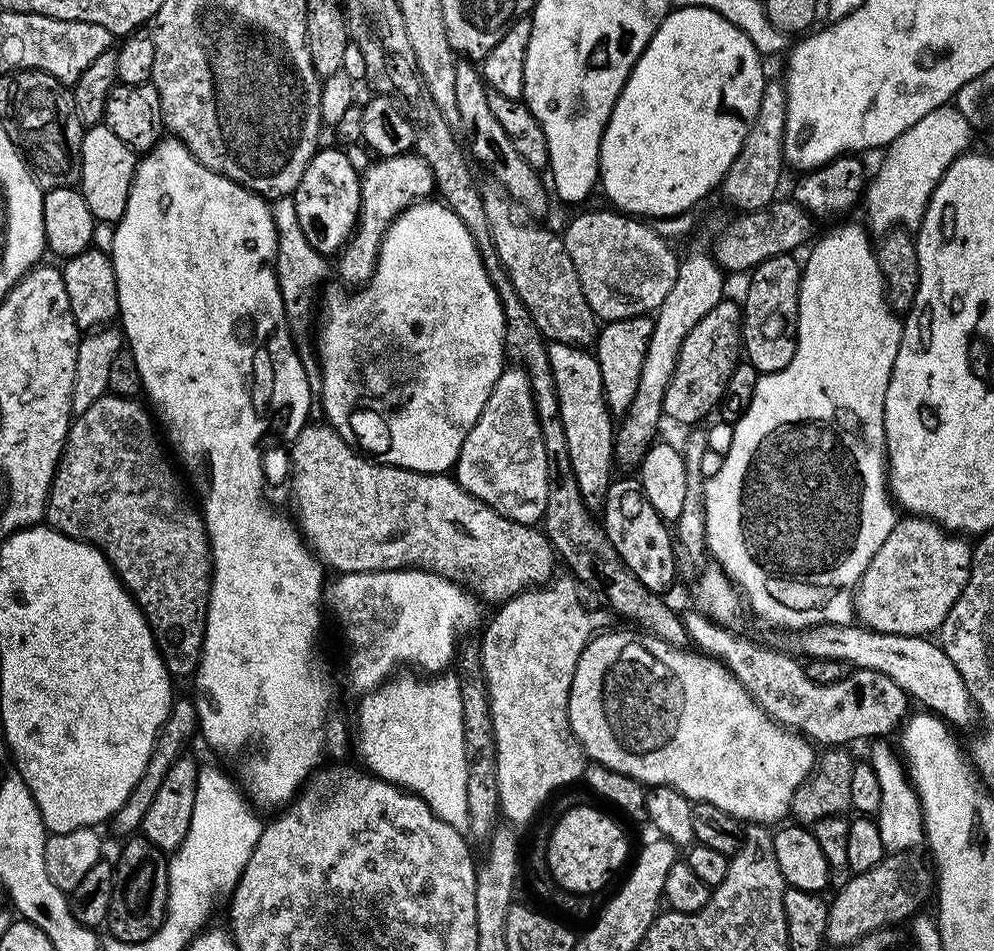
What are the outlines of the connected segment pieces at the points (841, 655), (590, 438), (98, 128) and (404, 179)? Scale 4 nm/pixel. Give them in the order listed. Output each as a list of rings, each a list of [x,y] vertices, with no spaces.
[[[851,623],[818,624],[814,628],[805,628],[797,635],[800,637],[796,640],[795,651],[804,658],[830,658],[846,662],[853,669],[878,670],[886,674],[886,678],[894,678],[894,682],[898,682],[898,686],[902,686],[915,703],[916,700],[920,703],[921,709],[939,716],[949,725],[958,724],[964,728],[972,719],[977,719],[978,706],[970,698],[966,682],[962,682],[958,666],[950,662],[935,639],[927,635],[901,636],[898,632],[877,632],[867,626],[856,627],[855,623]]]
[[[549,343],[548,357],[578,489],[588,508],[603,509],[608,487],[614,479],[614,417],[602,390],[602,370],[598,370],[595,355],[588,348],[573,344]]]
[[[104,123],[85,127],[80,151],[80,183],[78,185],[90,206],[93,216],[100,222],[115,222],[122,218],[126,202],[130,198],[130,186],[136,173],[137,153],[132,151],[114,130]]]
[[[409,154],[406,156],[386,156],[375,161],[368,169],[363,169],[360,178],[360,220],[356,231],[348,243],[340,249],[335,261],[336,272],[340,275],[339,283],[344,286],[363,286],[376,269],[376,259],[380,253],[380,243],[390,226],[412,204],[418,204],[433,195],[436,183],[430,166],[423,156]]]

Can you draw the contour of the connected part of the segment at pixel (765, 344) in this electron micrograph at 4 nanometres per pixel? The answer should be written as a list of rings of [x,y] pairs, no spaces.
[[[792,254],[766,258],[766,262],[750,272],[749,296],[742,300],[742,352],[747,363],[754,365],[760,374],[782,370],[790,366],[790,358],[794,358],[798,322],[796,302],[802,275],[801,261],[796,258]]]

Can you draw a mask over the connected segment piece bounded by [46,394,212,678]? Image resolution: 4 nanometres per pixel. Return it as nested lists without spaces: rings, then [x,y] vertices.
[[[105,394],[90,410],[73,419],[64,453],[56,463],[52,488],[48,491],[46,524],[75,540],[87,540],[103,552],[148,619],[169,676],[191,677],[200,663],[200,647],[204,641],[208,591],[212,589],[212,547],[203,515],[197,505],[195,508],[188,501],[172,469],[173,461],[158,435],[157,425],[149,409],[140,402],[131,396]]]

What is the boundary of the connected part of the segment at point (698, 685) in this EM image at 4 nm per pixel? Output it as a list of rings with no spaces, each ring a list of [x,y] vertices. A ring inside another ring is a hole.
[[[604,630],[593,636],[586,646],[586,650],[582,650],[574,670],[574,682],[570,686],[568,721],[572,727],[572,733],[576,736],[576,741],[584,747],[585,757],[589,761],[606,766],[610,770],[618,770],[630,778],[639,780],[645,786],[668,784],[674,790],[682,793],[687,800],[718,806],[718,810],[726,810],[726,814],[736,817],[741,822],[772,826],[780,822],[775,822],[775,820],[780,820],[783,816],[787,817],[792,806],[794,790],[798,790],[798,786],[802,786],[802,782],[806,782],[806,778],[816,767],[818,752],[813,741],[809,740],[807,736],[802,736],[799,732],[770,719],[756,705],[756,699],[745,690],[742,682],[738,682],[738,678],[734,678],[730,669],[719,660],[705,656],[699,651],[689,650],[687,647],[676,648],[656,636],[641,635],[636,630],[633,630],[634,632],[612,631]]]

